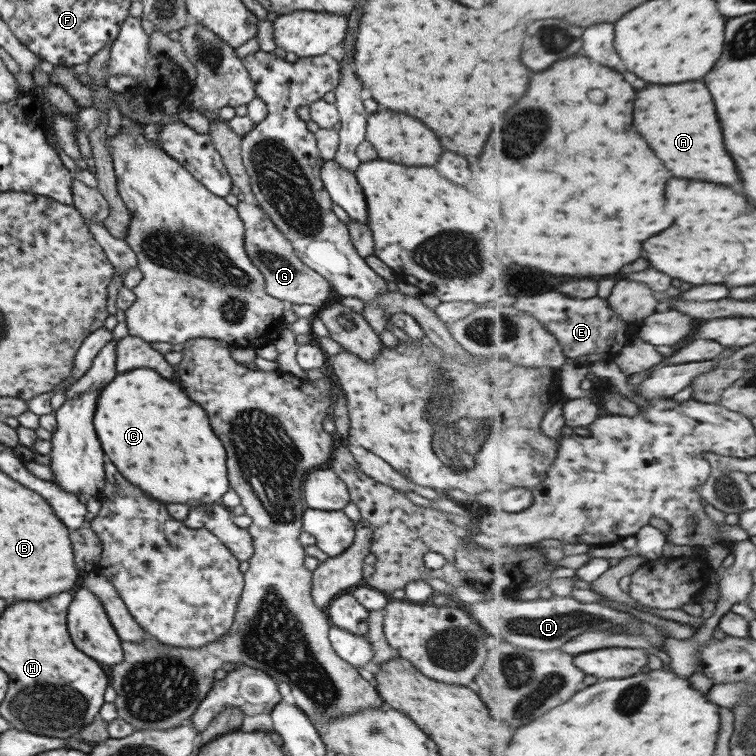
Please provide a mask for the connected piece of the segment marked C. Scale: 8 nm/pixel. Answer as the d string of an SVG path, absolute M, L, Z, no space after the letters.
M149 368L116 373L115 378L97 393L92 425L104 457L109 458L121 477L159 502L195 507L217 502L229 490L225 476L225 452L209 428L207 416L183 394L177 384L161 378Z

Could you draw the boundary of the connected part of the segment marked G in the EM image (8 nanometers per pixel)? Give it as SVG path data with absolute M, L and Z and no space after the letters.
M238 201L234 207L244 226L245 253L264 278L264 291L286 305L310 304L318 309L324 306L331 289L328 281L297 259L290 242L258 205Z

